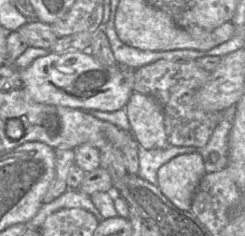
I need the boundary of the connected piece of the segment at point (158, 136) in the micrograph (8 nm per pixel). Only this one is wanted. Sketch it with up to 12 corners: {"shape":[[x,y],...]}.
{"shape":[[133,93],[124,108],[130,131],[146,150],[169,146],[164,112]]}

